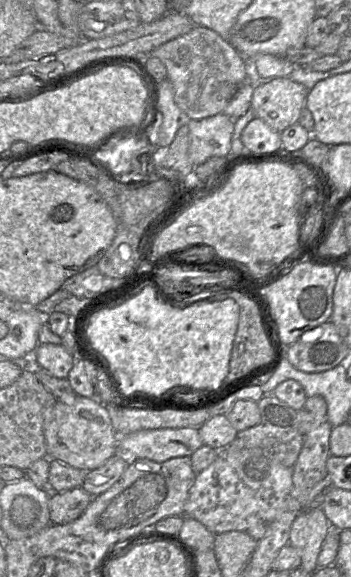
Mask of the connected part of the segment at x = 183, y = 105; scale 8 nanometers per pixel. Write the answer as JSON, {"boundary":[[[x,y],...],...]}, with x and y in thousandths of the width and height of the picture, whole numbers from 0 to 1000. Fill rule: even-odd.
{"boundary":[[[556,45],[419,97],[453,101],[473,114],[476,137],[493,147],[501,180],[553,208],[635,196],[675,156],[704,140],[698,102],[650,69],[587,47]]]}

